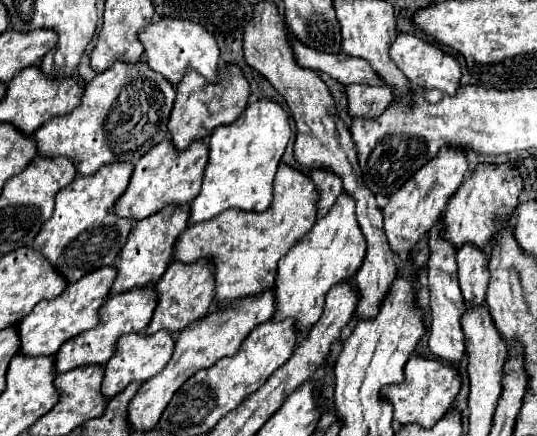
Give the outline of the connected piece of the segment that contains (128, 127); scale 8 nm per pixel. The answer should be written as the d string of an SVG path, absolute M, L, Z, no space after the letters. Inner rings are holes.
M145 61L137 65L115 63L85 85L81 103L67 113L41 125L33 139L41 157L67 157L73 161L77 175L93 175L99 167L125 161L137 163L147 151L167 135L167 121L175 101L175 89L159 73L153 73Z

